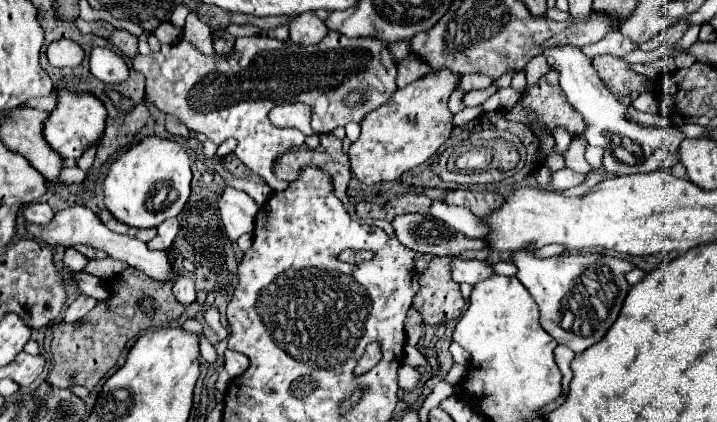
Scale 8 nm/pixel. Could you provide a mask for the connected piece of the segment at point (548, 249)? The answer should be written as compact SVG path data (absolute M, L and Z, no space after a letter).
M550 244L540 249L535 250L535 256L539 258L550 257L553 255L559 255L565 252L565 246L561 244Z

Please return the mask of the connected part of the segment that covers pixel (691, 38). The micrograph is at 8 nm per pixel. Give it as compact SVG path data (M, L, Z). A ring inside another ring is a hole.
M691 26L688 28L683 37L675 44L675 49L686 49L698 40L700 26Z

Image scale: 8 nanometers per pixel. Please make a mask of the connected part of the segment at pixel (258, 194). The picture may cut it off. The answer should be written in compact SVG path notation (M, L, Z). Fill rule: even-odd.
M189 130L189 132L190 138L197 143L196 152L203 157L207 170L215 170L215 172L223 178L223 182L225 182L227 186L233 186L233 188L237 188L237 190L247 192L247 194L255 200L257 206L263 206L263 204L269 200L269 196L271 196L273 190L271 190L265 182L255 182L255 180L241 180L241 178L235 178L222 162L213 162L211 159L207 158L203 154L203 143L198 140L197 133L193 130Z

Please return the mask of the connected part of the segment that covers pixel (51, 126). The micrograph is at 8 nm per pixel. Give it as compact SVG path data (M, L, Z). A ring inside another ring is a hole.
M63 88L55 90L57 96L57 108L51 112L49 120L45 122L43 134L45 140L51 144L53 150L57 150L63 158L79 158L87 148L97 144L103 138L105 132L105 120L107 120L107 110L105 106L93 96L93 94L79 94L79 92L67 92Z

